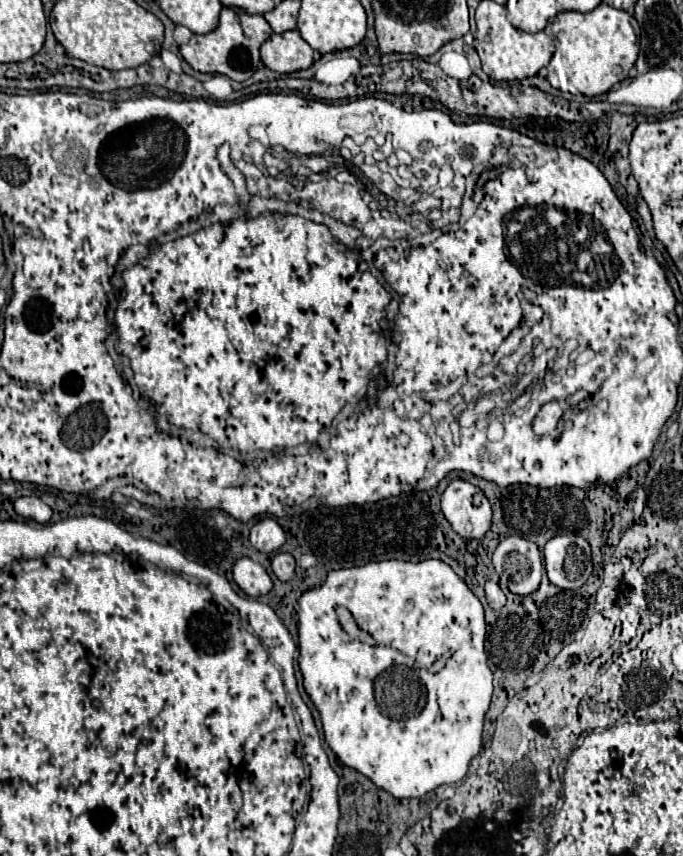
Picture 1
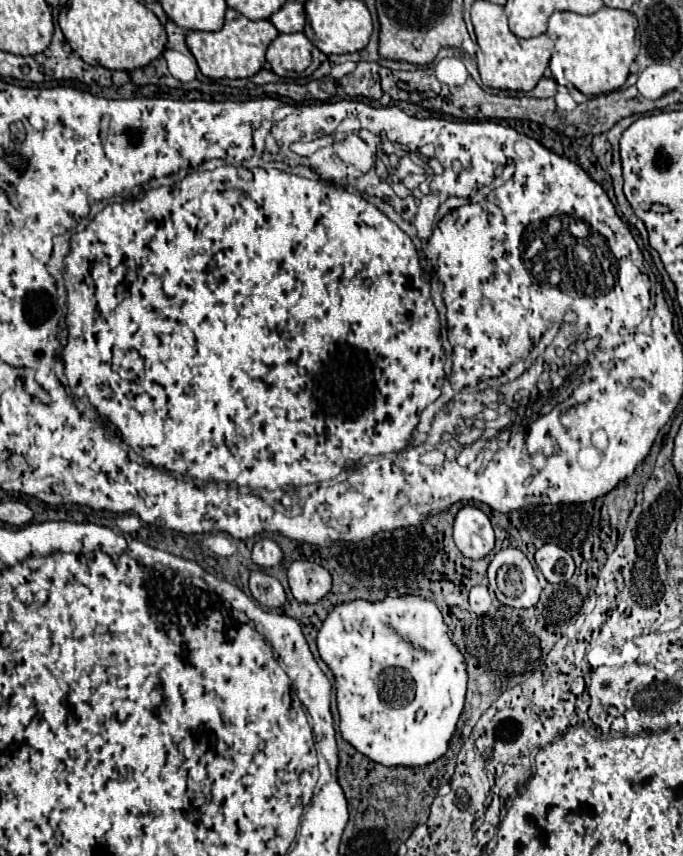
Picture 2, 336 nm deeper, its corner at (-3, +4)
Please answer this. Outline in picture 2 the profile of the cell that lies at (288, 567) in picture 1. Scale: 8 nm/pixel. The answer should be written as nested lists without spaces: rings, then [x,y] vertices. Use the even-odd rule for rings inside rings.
[[[296,560],[288,568],[288,584],[298,602],[318,602],[328,594],[332,578],[328,570],[314,562]]]

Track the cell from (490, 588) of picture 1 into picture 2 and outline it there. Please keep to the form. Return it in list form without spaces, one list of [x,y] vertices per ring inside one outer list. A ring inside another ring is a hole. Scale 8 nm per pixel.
[[[474,586],[470,590],[470,610],[476,614],[486,614],[492,606],[492,596],[486,586]]]

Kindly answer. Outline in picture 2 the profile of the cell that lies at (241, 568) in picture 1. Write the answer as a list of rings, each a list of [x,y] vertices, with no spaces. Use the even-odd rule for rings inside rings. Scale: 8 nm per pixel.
[[[252,572],[250,574],[250,592],[258,600],[258,604],[268,606],[268,608],[278,608],[286,600],[282,584],[266,572]]]

